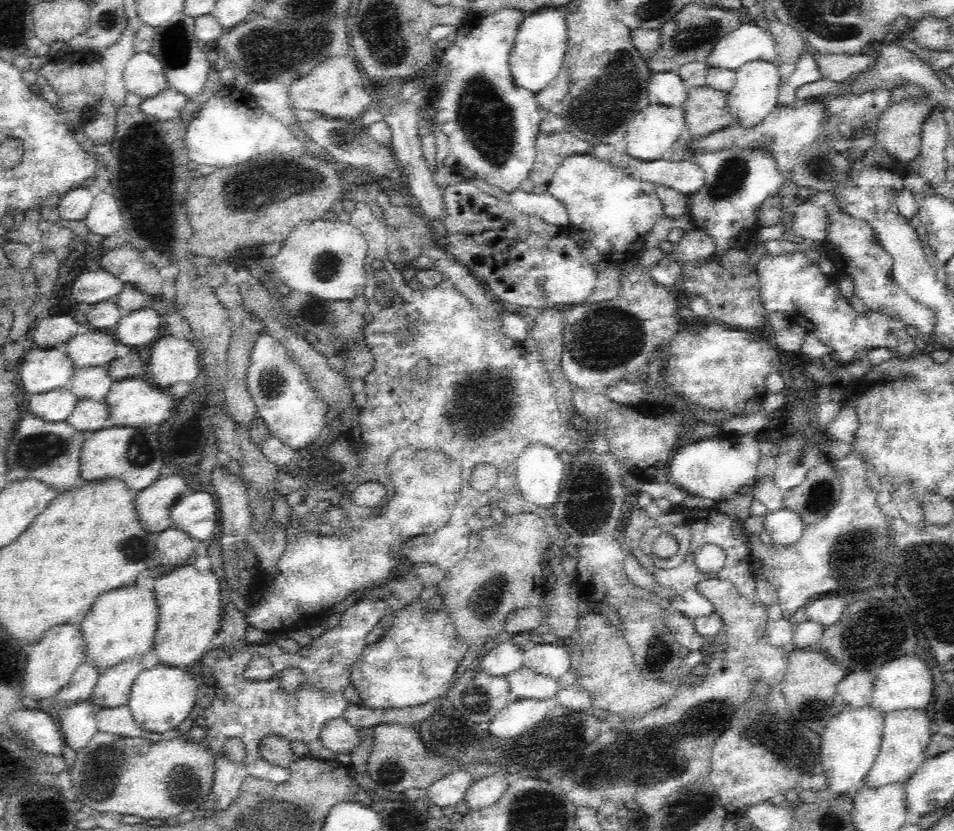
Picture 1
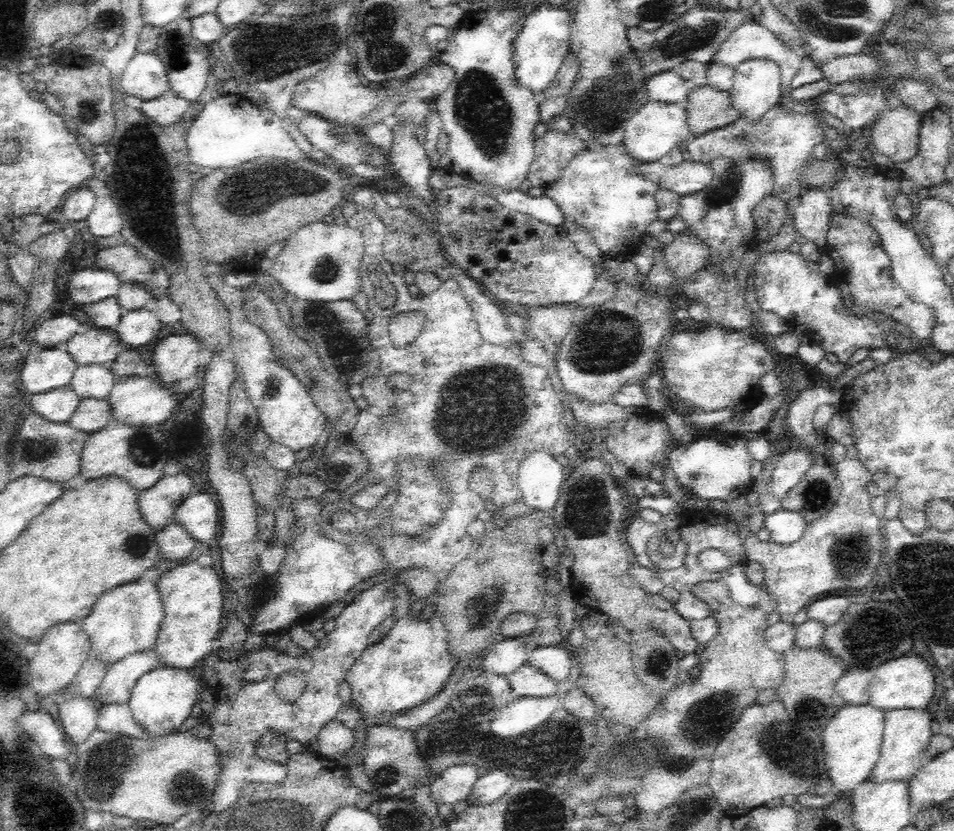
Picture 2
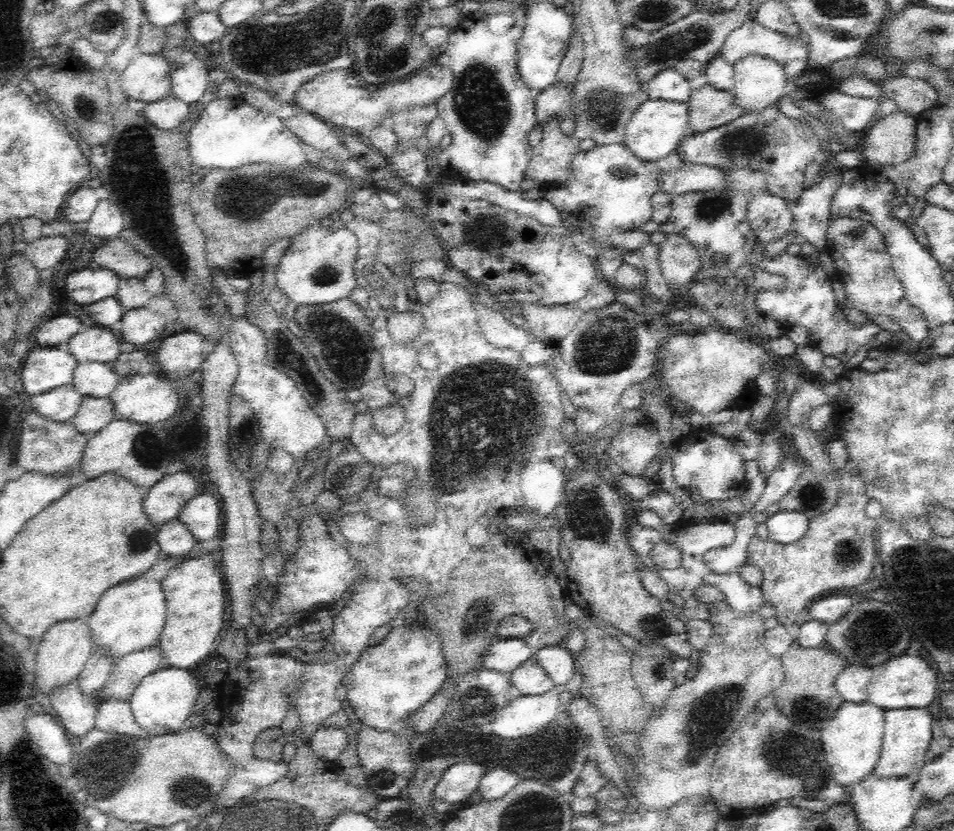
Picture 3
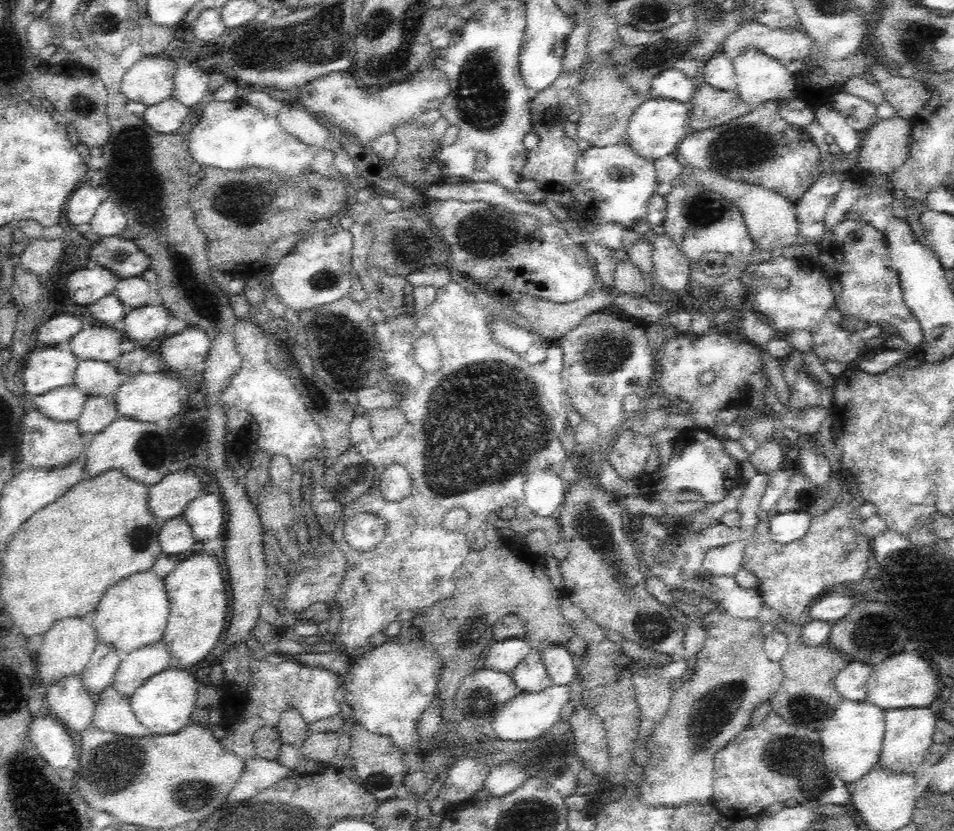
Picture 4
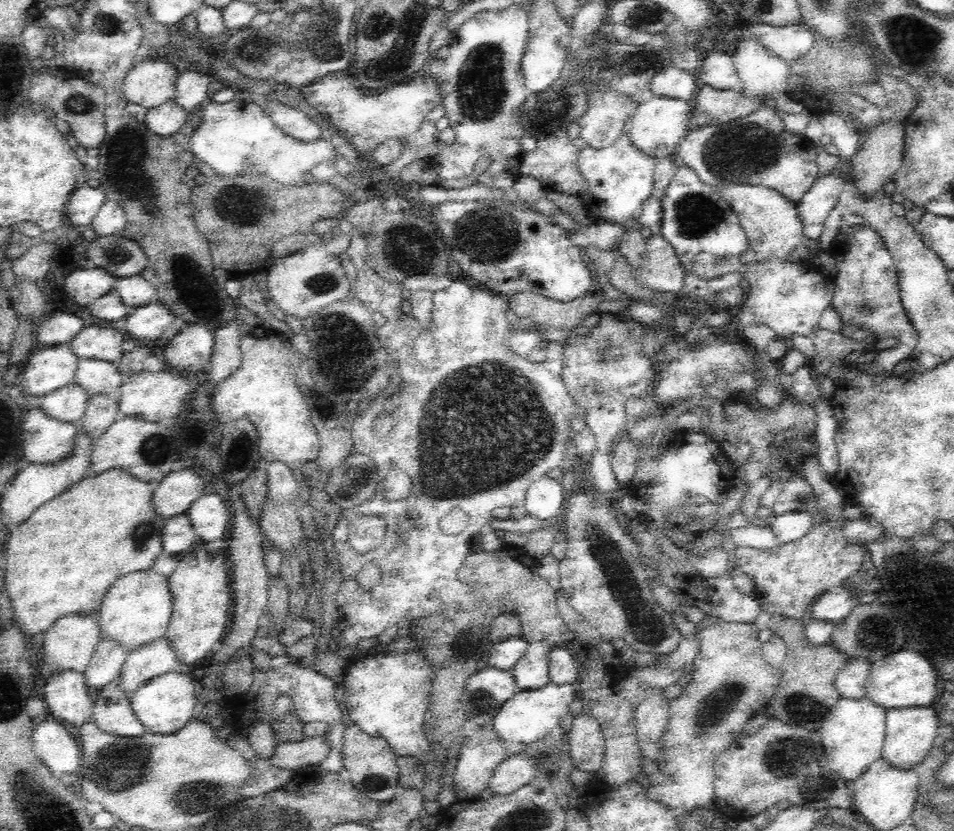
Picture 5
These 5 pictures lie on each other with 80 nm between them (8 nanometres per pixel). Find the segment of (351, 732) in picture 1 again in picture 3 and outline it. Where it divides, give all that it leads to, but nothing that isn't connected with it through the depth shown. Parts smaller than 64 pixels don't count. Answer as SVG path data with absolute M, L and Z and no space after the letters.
M326 726L314 733L308 740L309 747L314 754L326 761L337 761L339 754L346 748L349 740L350 731L337 726Z

